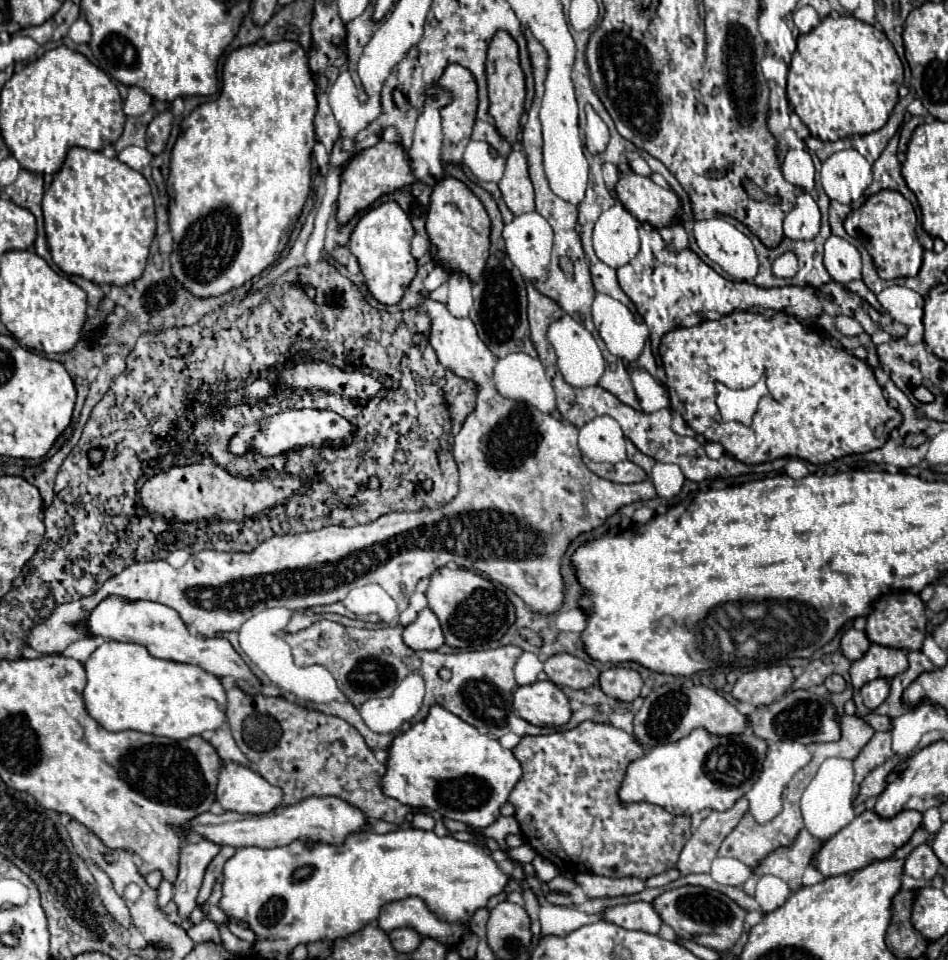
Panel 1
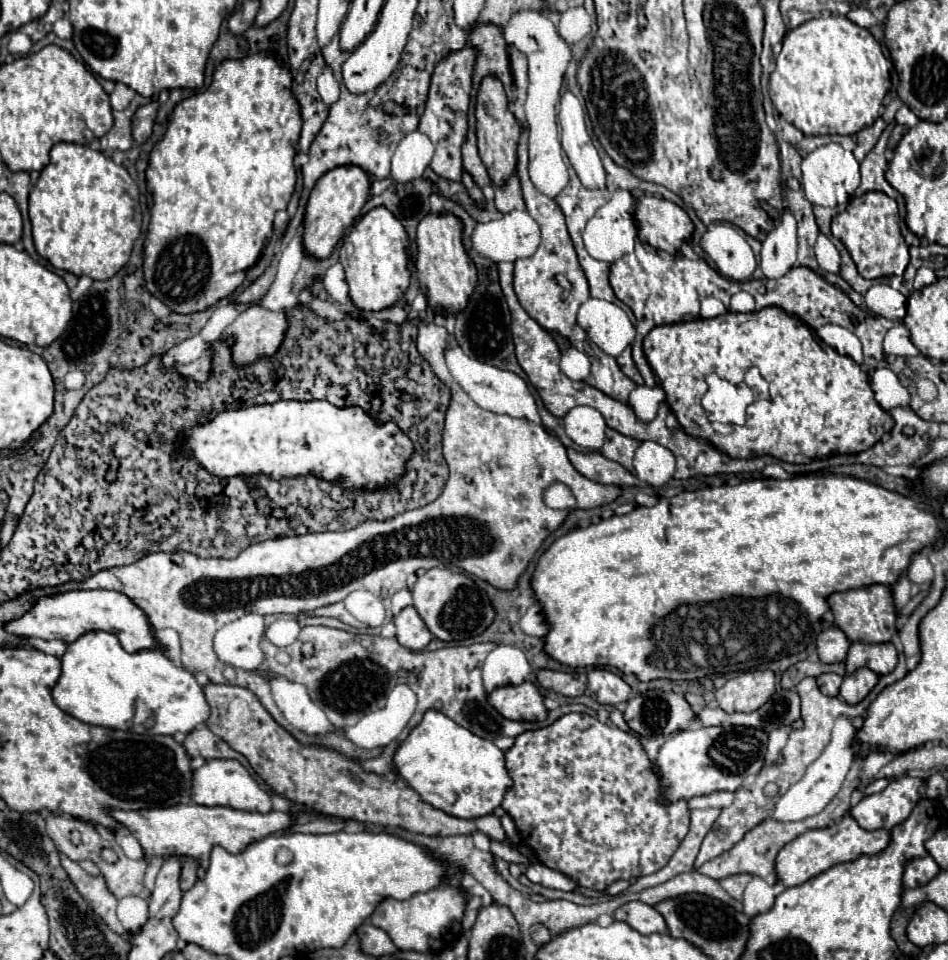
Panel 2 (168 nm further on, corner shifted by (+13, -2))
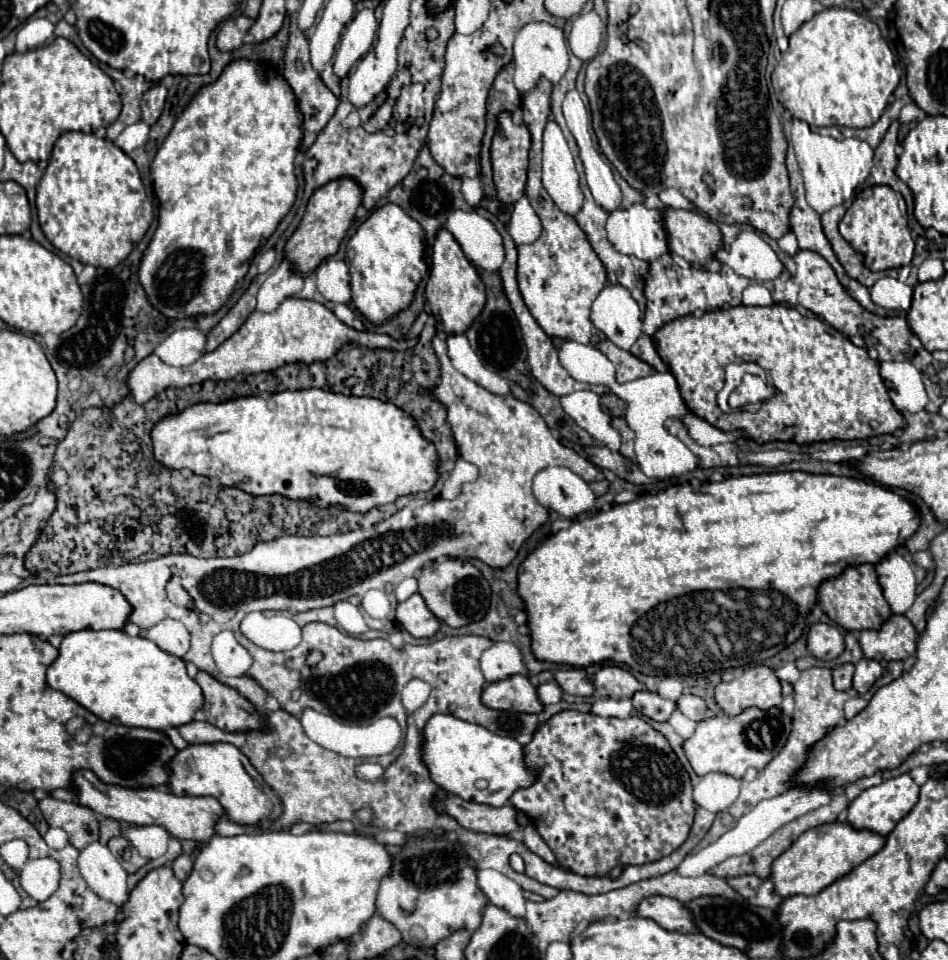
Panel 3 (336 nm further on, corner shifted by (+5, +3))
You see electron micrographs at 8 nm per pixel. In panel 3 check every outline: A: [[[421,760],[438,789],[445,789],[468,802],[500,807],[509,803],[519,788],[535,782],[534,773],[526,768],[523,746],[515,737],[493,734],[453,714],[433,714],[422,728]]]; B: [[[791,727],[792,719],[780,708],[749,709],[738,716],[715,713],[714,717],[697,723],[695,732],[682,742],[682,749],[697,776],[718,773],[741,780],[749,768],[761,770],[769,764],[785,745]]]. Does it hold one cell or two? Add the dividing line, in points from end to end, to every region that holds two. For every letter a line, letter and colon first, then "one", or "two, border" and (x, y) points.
A: one
B: one

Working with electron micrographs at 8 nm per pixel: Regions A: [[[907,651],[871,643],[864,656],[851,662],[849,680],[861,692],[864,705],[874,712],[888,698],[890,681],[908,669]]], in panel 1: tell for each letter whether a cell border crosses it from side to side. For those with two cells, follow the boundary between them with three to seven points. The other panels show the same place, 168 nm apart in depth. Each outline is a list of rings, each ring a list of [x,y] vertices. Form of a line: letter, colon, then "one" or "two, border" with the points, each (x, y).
A: two, border (889, 681), (883, 678), (874, 678), (867, 682), (861, 688), (861, 691)

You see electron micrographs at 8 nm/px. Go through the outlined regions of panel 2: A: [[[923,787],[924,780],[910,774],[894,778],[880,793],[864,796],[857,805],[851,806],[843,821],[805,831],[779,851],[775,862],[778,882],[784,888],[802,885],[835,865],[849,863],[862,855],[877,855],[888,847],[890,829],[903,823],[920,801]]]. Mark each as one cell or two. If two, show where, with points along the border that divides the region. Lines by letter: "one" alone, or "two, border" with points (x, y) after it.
A: two, border (848, 814), (867, 830), (884, 828), (889, 831)

